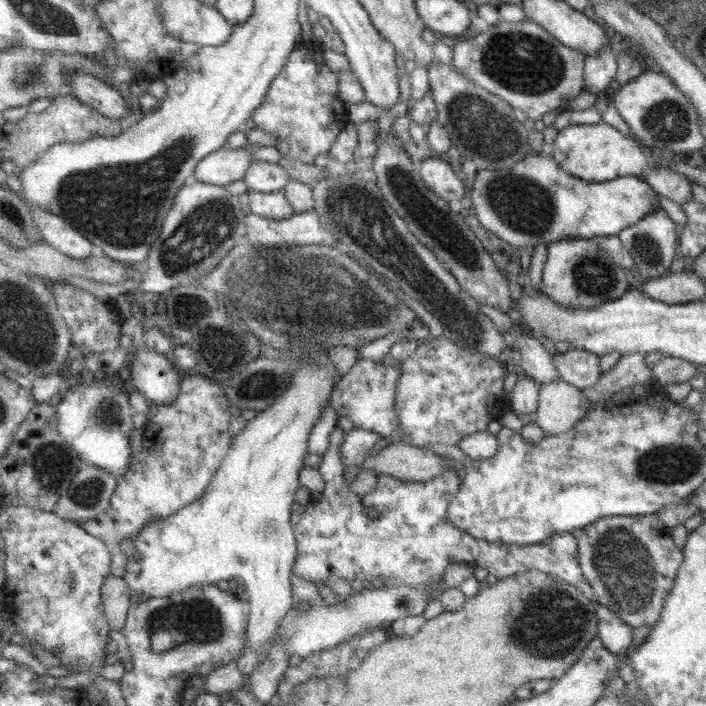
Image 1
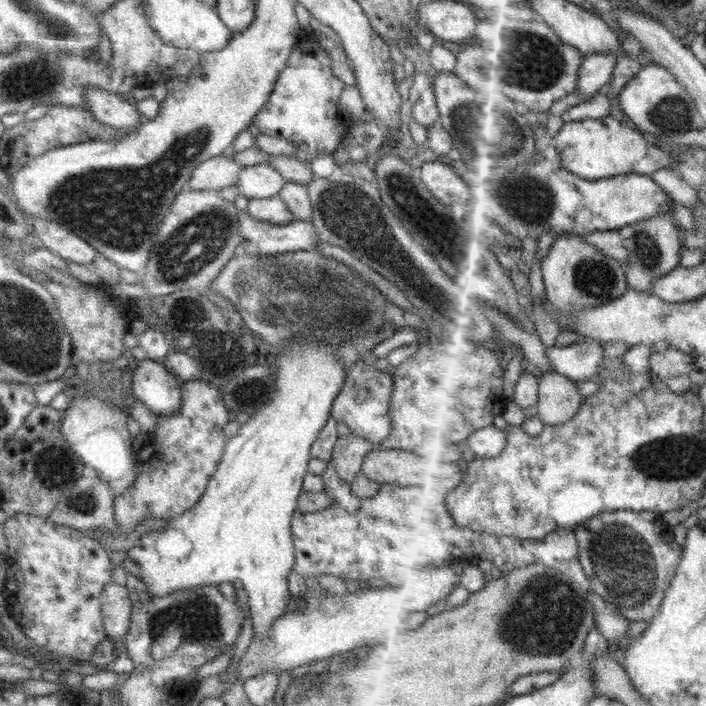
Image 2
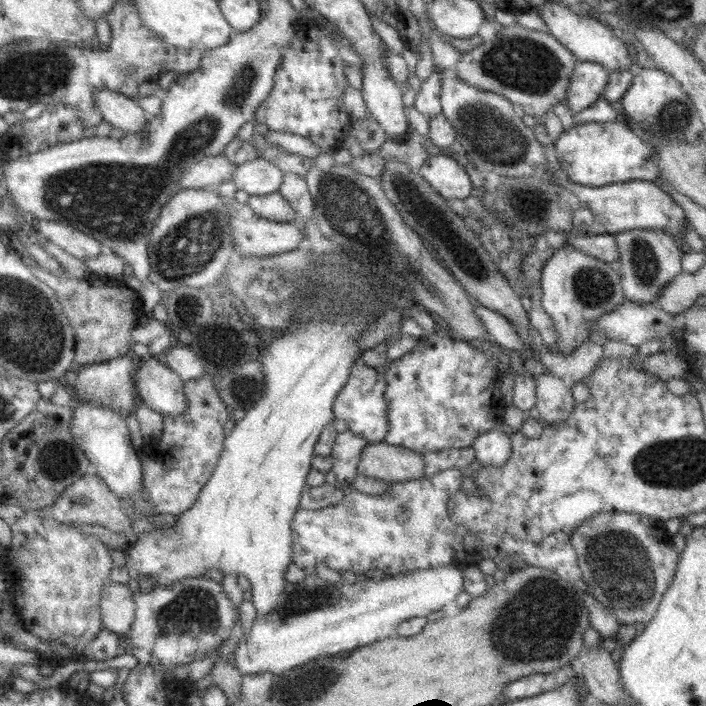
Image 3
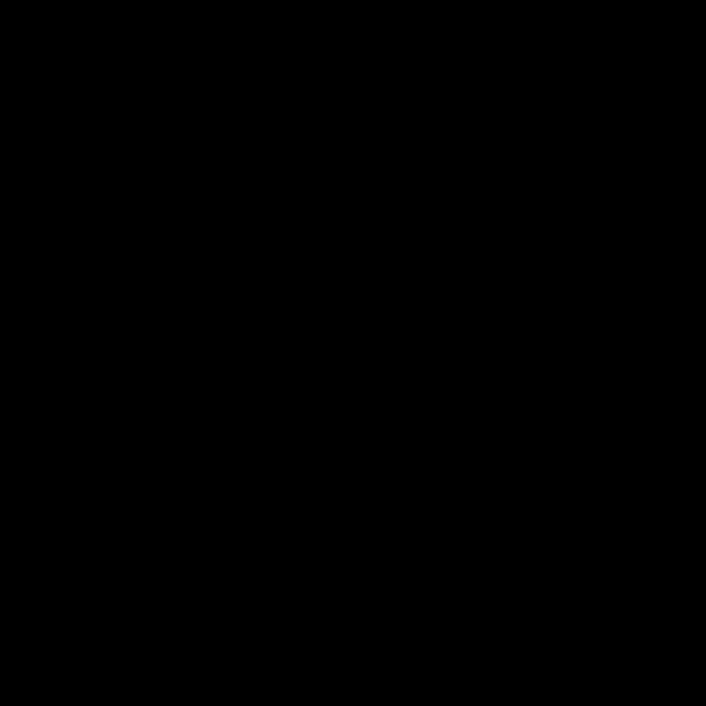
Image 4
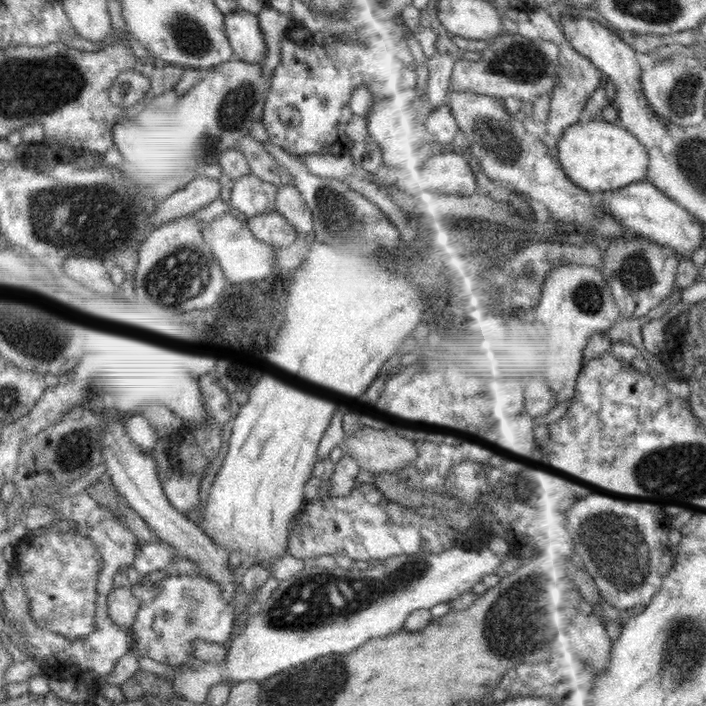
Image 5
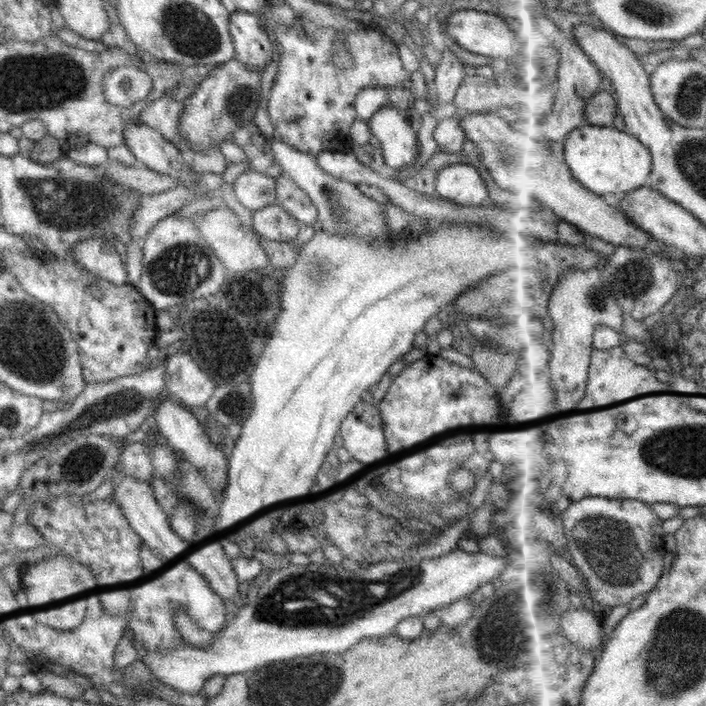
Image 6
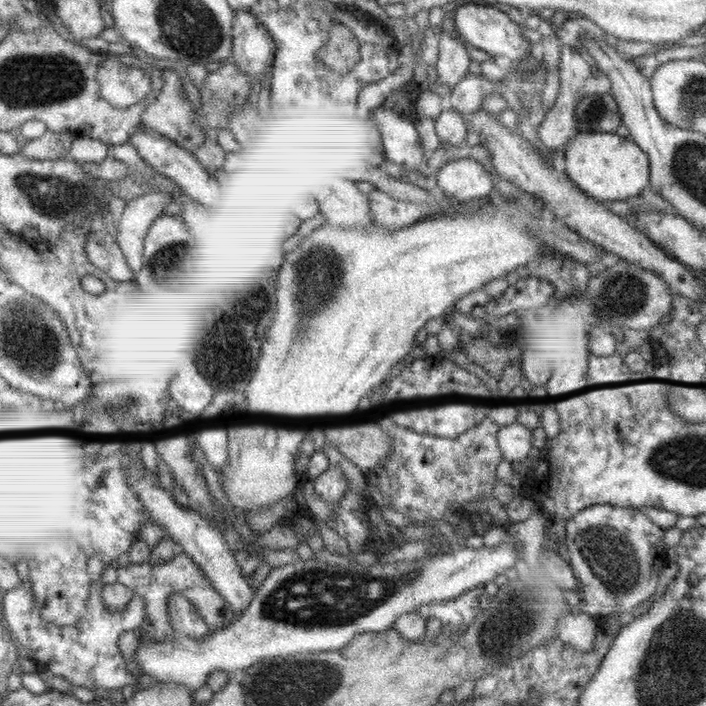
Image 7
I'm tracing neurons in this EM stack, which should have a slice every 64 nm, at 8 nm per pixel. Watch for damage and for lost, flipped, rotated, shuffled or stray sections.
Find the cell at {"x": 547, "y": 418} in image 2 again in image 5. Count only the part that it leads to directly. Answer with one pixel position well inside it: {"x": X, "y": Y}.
{"x": 539, "y": 400}

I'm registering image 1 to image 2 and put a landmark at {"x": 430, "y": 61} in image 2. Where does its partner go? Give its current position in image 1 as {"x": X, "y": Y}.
{"x": 431, "y": 56}

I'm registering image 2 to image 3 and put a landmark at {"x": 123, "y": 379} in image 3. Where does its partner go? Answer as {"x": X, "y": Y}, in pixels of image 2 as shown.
{"x": 122, "y": 384}

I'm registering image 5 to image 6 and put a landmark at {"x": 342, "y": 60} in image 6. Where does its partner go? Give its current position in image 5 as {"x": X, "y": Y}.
{"x": 340, "y": 62}

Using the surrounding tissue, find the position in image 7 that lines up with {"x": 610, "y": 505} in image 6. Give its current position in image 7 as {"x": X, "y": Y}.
{"x": 612, "y": 514}

